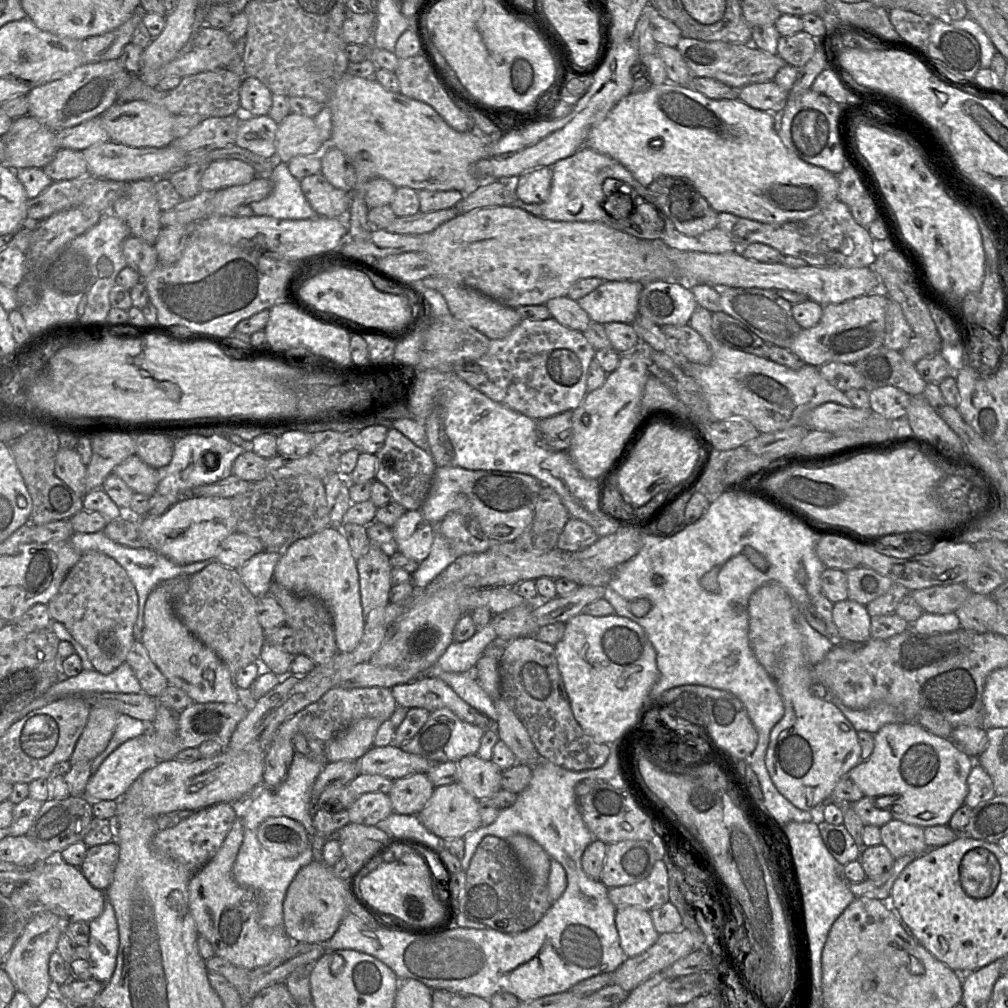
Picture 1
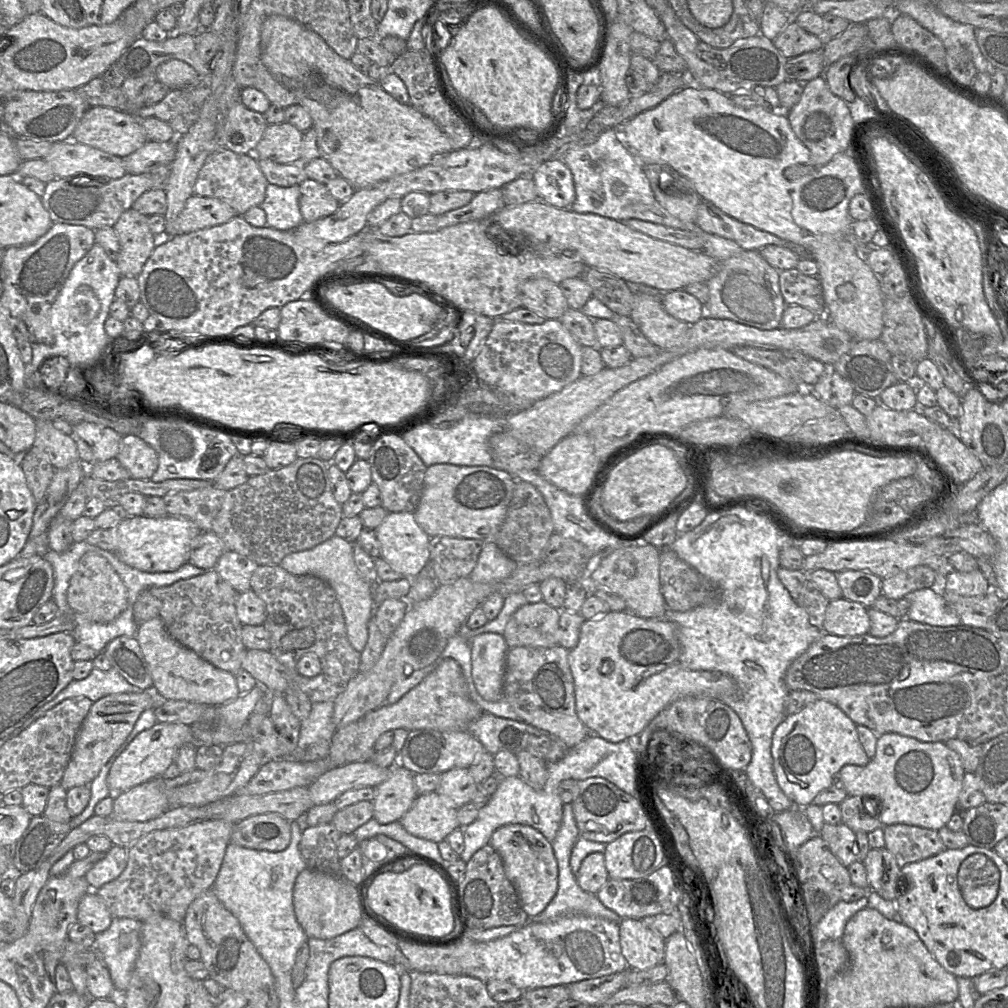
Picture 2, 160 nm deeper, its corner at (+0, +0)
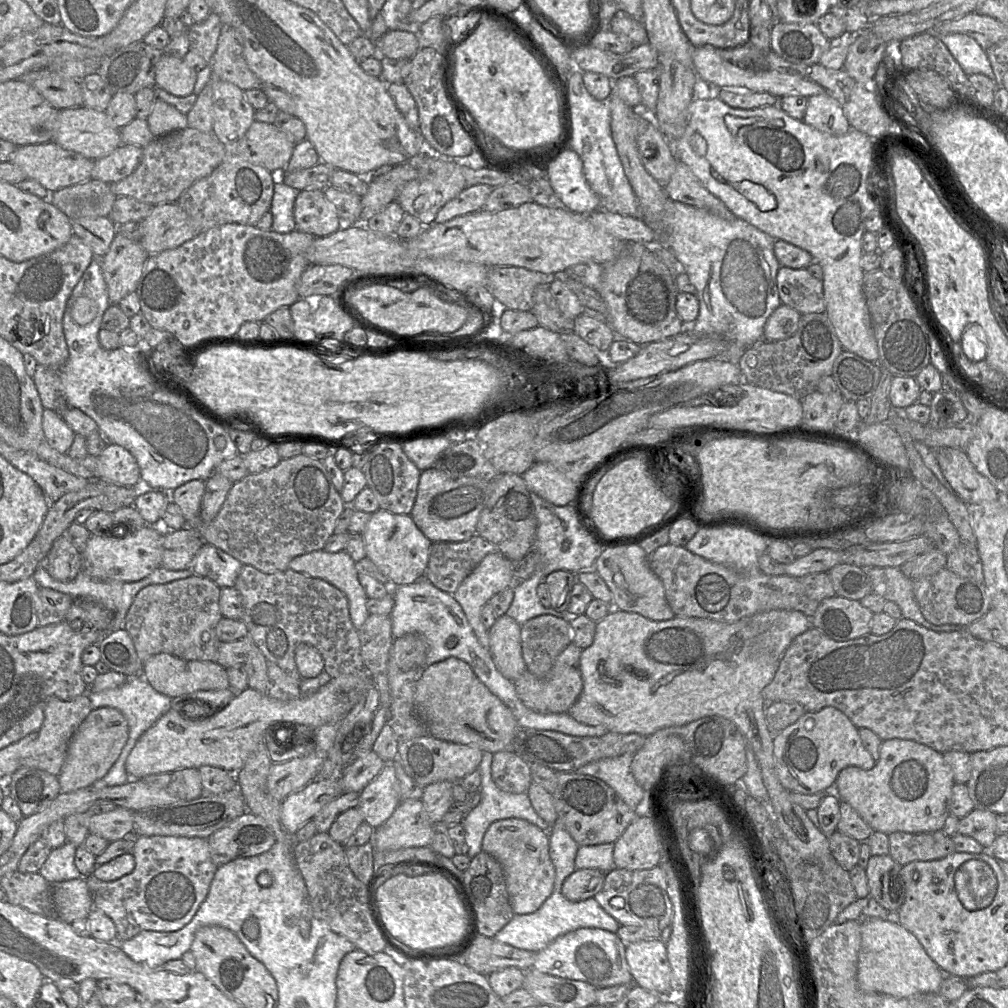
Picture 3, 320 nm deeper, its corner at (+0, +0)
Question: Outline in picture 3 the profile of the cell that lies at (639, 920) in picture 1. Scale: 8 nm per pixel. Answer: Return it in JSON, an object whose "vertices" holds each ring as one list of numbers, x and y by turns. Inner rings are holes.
{"vertices":[[653,938,630,943,626,945,625,956,634,984,656,994,667,994,670,965,662,940]]}

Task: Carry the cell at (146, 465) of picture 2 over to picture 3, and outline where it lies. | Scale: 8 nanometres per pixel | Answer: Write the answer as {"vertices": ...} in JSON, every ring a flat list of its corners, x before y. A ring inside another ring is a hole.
{"vertices":[[109,443,98,457,98,476,110,483,140,487,140,468,134,456,124,447]]}

